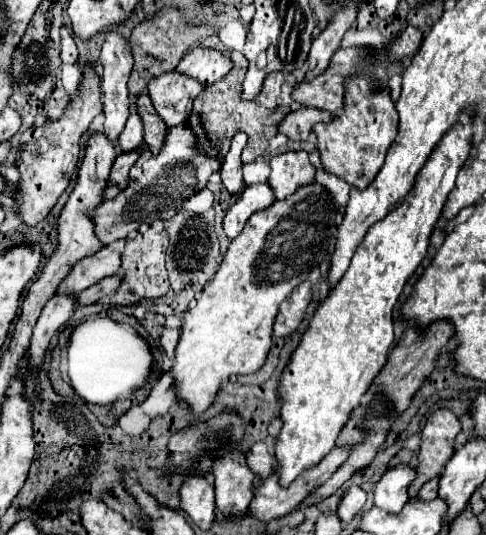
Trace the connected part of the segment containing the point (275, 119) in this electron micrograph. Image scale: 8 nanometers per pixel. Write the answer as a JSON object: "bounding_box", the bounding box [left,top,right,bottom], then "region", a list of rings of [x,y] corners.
{"bounding_box":[188,52,296,162],"region":[[[232,52],[230,60],[234,66],[228,72],[228,76],[212,86],[206,86],[202,90],[202,96],[196,96],[194,110],[188,118],[188,124],[198,134],[200,150],[218,160],[223,160],[227,154],[232,136],[238,130],[246,132],[248,144],[242,152],[242,162],[254,162],[268,150],[268,140],[278,134],[278,122],[290,112],[288,106],[292,104],[292,90],[296,86],[294,84],[296,78],[286,72],[272,72],[270,76],[266,76],[258,100],[242,100],[242,80],[244,80],[244,68],[248,66],[248,62],[242,52]]]}

